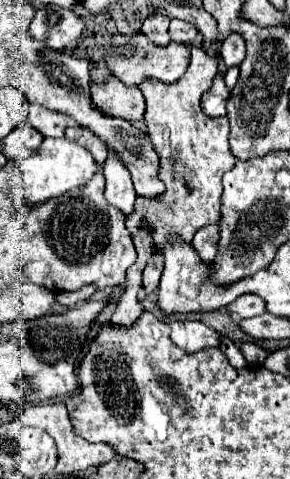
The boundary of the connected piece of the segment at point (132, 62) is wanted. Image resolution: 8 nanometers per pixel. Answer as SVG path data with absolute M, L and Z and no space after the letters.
M137 32L137 34L139 34L139 40L129 40L129 44L131 44L129 56L125 56L125 52L119 52L119 50L105 54L109 72L115 78L119 78L125 86L139 86L143 80L149 80L149 78L159 80L163 84L177 82L189 66L189 56L191 56L189 46L179 44L179 42L169 42L167 46L157 46L151 40L147 40L145 34L141 34L141 32Z

